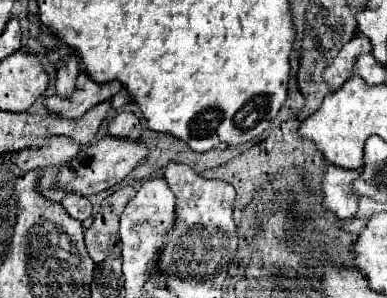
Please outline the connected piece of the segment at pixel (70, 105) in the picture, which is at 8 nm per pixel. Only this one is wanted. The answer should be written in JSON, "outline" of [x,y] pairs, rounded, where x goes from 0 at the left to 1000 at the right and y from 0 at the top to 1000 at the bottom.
{"outline":[[[204,248],[194,275],[194,309],[178,329],[158,322],[127,322],[116,329],[116,362],[132,383],[163,389],[163,396],[204,396],[214,389],[230,362],[287,336],[313,302],[307,275],[282,275],[282,282],[251,282],[240,275],[225,248]]]}

